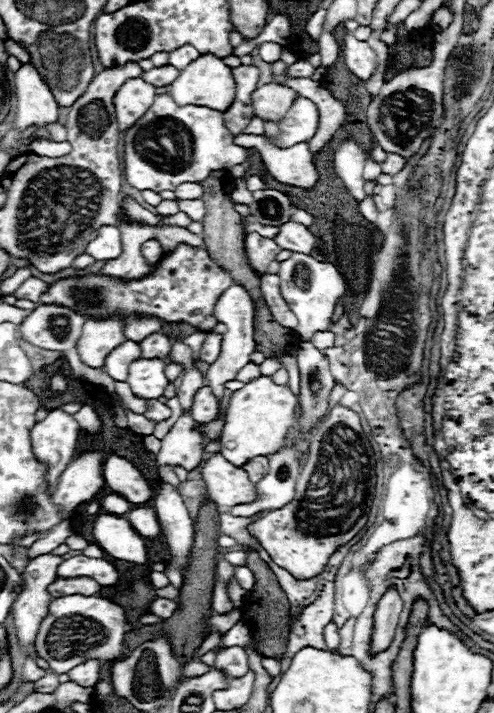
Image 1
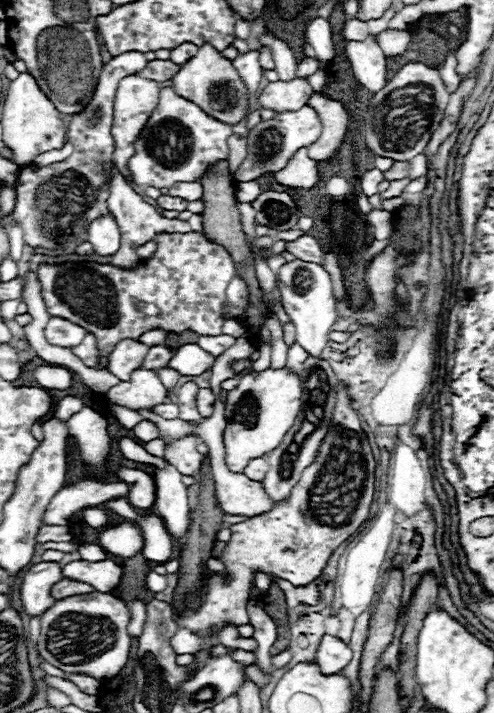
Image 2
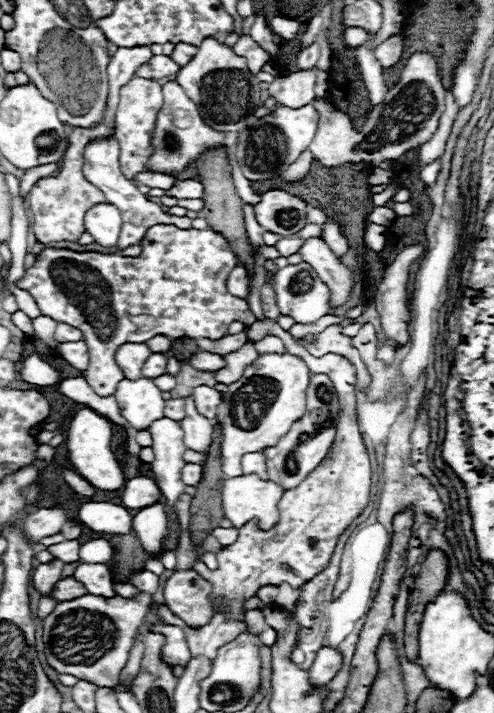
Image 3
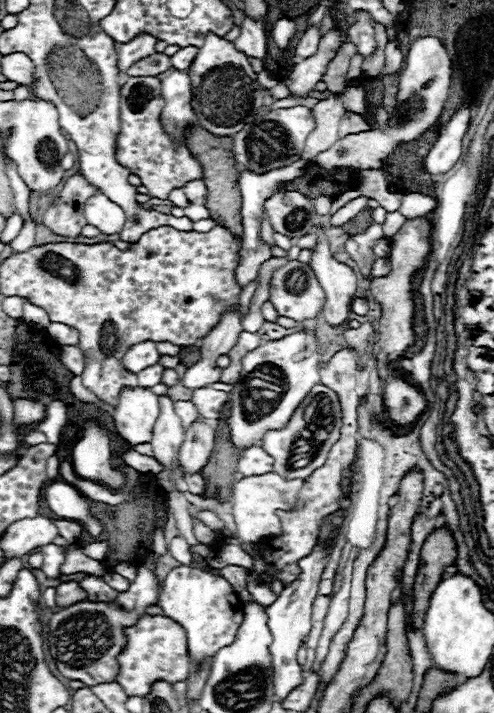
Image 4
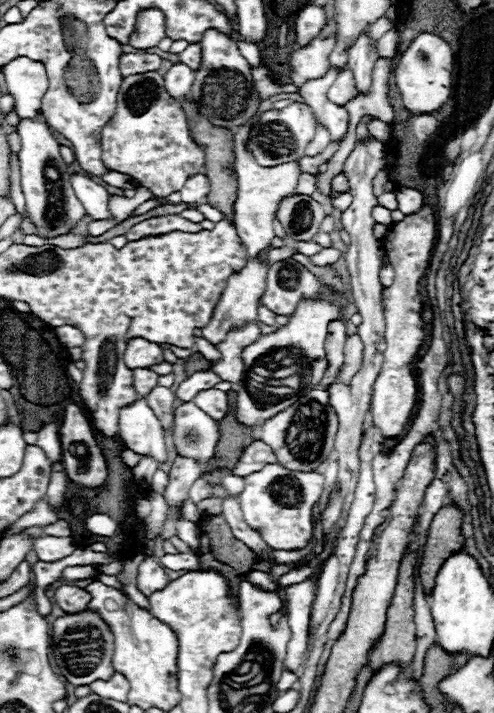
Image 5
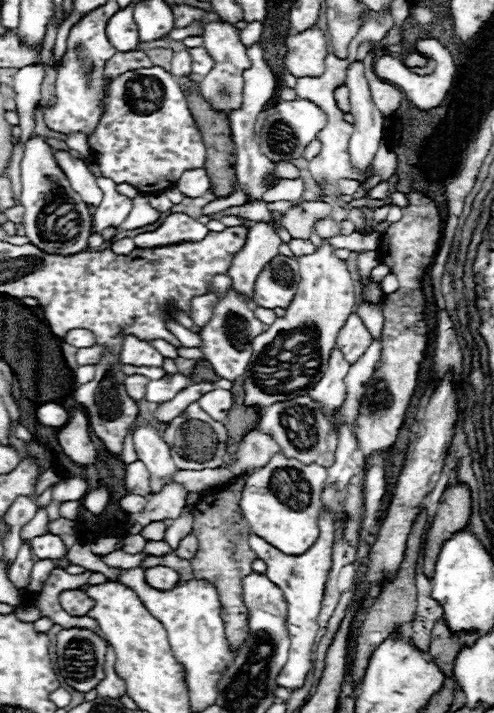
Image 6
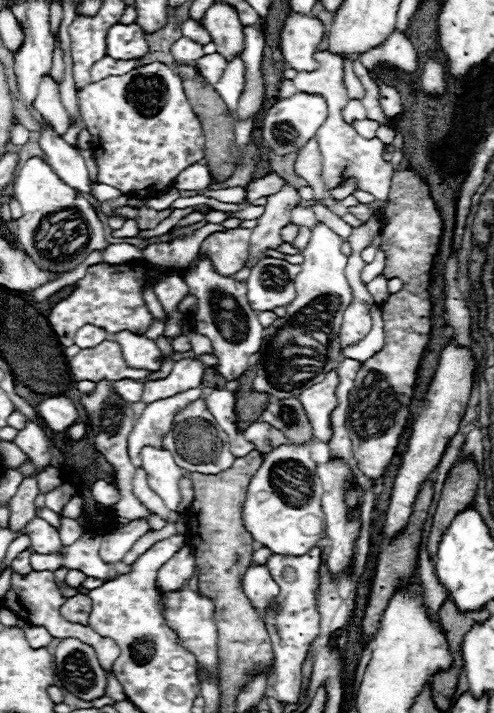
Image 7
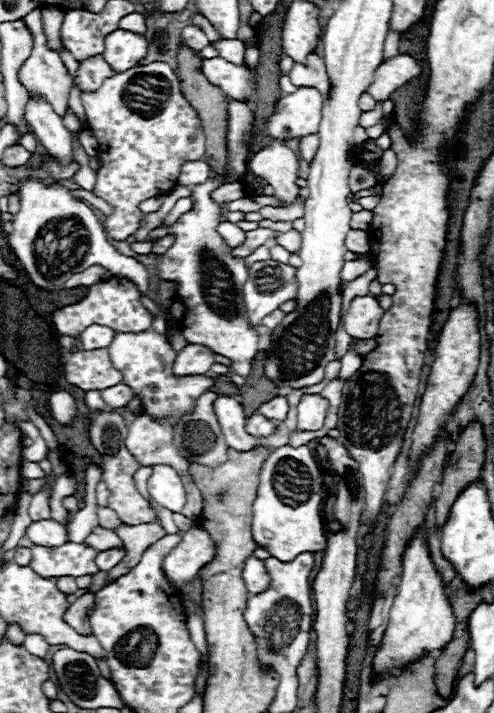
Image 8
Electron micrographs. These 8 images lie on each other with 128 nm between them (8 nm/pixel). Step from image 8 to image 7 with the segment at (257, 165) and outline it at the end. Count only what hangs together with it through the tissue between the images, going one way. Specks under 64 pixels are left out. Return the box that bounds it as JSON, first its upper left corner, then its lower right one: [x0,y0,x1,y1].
[248,182,300,266]

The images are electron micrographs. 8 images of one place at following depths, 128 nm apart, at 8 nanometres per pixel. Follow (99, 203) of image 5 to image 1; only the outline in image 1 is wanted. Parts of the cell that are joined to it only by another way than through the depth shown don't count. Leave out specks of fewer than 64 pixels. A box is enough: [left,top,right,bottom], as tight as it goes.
[86,226,122,260]

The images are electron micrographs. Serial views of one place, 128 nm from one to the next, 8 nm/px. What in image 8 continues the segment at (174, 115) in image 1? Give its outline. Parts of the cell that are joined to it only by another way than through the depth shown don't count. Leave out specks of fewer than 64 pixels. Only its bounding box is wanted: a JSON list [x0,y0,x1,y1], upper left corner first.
[182,24,210,52]

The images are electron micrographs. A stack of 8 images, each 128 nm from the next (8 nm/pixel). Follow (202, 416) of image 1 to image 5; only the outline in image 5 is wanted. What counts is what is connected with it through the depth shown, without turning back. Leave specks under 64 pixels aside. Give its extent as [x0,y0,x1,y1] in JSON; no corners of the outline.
[192,388,228,420]

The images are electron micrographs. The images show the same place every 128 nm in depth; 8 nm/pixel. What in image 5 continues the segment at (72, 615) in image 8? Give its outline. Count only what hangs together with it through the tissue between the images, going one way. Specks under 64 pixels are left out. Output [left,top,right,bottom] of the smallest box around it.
[54,584,92,614]

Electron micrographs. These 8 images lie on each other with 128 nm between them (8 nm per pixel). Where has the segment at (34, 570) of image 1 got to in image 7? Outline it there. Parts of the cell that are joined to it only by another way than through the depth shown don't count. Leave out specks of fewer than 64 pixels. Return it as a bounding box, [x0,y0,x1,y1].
[18,518,62,552]

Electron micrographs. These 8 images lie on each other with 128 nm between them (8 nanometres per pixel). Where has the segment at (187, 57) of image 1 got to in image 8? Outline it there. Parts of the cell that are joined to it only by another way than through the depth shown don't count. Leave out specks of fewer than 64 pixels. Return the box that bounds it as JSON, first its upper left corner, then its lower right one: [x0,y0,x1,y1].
[202,58,254,102]

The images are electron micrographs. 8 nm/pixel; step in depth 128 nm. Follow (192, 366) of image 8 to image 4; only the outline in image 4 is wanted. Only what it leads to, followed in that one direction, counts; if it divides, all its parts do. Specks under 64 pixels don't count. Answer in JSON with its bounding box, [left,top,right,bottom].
[152,396,184,466]

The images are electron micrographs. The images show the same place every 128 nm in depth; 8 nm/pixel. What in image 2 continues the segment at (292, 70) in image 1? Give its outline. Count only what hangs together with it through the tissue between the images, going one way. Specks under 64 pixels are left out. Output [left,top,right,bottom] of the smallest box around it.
[296,58,318,78]

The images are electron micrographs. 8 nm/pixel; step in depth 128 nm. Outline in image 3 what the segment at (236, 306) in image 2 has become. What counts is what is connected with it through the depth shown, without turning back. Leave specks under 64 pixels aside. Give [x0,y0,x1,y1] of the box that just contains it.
[228,264,250,298]

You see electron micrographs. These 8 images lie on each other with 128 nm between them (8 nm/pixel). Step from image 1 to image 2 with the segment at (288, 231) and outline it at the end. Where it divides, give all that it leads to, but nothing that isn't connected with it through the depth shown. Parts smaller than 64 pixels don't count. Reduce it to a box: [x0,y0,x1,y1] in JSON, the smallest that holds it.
[288,234,324,264]

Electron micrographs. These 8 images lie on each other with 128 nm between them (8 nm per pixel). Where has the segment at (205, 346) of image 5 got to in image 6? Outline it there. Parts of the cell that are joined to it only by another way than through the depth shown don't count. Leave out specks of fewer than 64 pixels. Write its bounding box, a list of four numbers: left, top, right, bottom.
[166,318,202,348]

